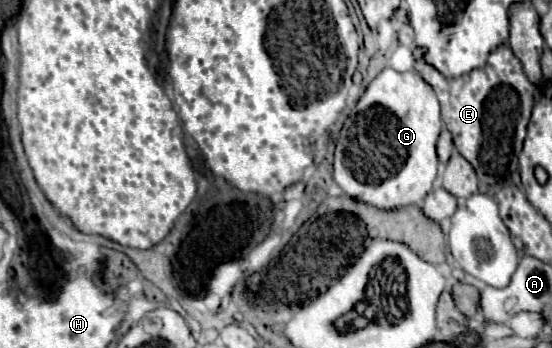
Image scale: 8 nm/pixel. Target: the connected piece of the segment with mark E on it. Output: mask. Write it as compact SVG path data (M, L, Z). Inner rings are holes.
M499 46L497 50L491 52L485 68L473 70L455 80L445 80L435 68L425 64L421 56L423 56L423 50L417 48L415 50L415 58L417 58L415 70L433 86L433 90L441 102L441 118L443 118L445 126L449 128L449 132L453 134L453 142L459 148L459 152L473 164L479 182L495 184L495 182L503 180L505 176L509 176L511 172L515 172L517 162L519 162L519 150L523 148L523 140L527 136L527 122L529 122L531 110L535 106L535 88L527 80L525 72L521 68L521 62L515 58L511 48Z

